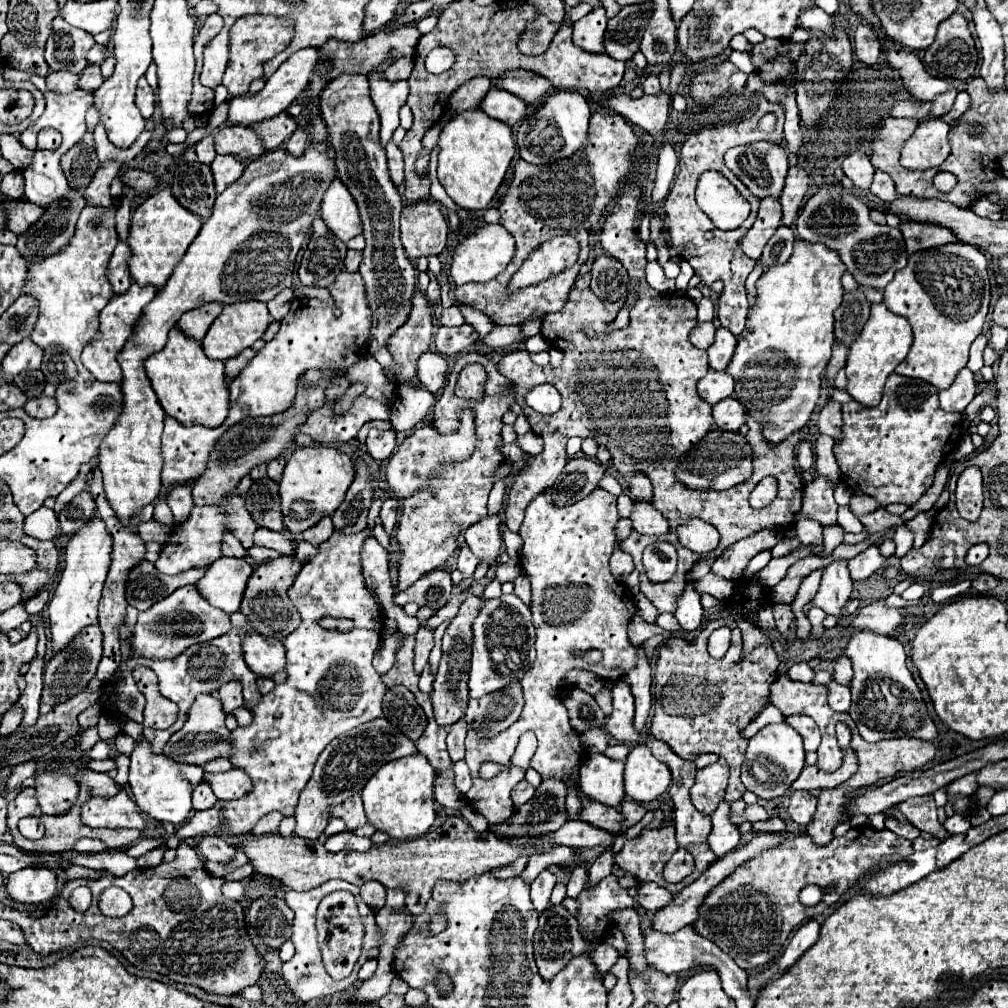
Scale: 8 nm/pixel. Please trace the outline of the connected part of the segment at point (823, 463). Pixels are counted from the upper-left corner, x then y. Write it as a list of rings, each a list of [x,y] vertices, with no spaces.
[[[820,434],[820,438],[816,440],[816,462],[814,462],[814,470],[816,476],[824,476],[832,482],[832,486],[836,488],[840,484],[840,470],[836,464],[836,458],[832,454],[832,446],[834,440],[830,436]]]

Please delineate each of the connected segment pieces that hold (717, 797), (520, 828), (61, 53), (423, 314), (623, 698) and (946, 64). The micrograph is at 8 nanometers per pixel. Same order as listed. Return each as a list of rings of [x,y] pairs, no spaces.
[[[724,758],[696,772],[696,782],[690,788],[690,798],[694,807],[700,811],[714,810],[718,802],[724,798],[724,790],[728,784],[728,764]]]
[[[544,778],[534,796],[516,812],[510,820],[494,828],[494,834],[506,834],[510,838],[532,838],[558,830],[568,820],[564,806],[564,782],[558,778]]]
[[[58,14],[52,34],[46,42],[46,64],[50,66],[50,70],[68,70],[80,74],[88,66],[86,52],[92,44],[92,34],[68,26],[68,22],[64,22],[64,18],[60,18]]]
[[[422,292],[412,294],[412,310],[406,318],[406,322],[392,334],[388,340],[388,352],[392,354],[396,362],[396,374],[390,376],[390,372],[384,368],[382,372],[386,378],[390,378],[396,386],[410,384],[412,388],[420,388],[420,380],[416,376],[416,362],[418,358],[428,352],[432,344],[432,312],[430,312],[430,302]]]
[[[620,680],[614,690],[614,710],[606,718],[606,732],[616,740],[616,742],[638,742],[640,734],[634,728],[634,698],[632,692],[628,690],[628,684]]]
[[[954,12],[938,26],[936,40],[924,52],[924,62],[946,78],[968,80],[974,76],[978,54],[962,14]]]

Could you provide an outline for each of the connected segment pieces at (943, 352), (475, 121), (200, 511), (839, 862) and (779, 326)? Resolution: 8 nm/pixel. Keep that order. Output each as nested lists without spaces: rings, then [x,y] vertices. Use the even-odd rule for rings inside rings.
[[[960,242],[916,252],[908,258],[906,268],[896,272],[894,280],[884,288],[884,304],[890,312],[904,316],[914,330],[914,344],[894,372],[926,380],[940,390],[950,388],[956,374],[968,362],[970,344],[986,322],[990,304],[988,260],[978,248]],[[934,262],[936,268],[940,268],[936,274],[926,270],[928,266],[934,266]]]
[[[466,110],[456,114],[440,132],[438,178],[446,194],[464,210],[484,210],[494,198],[510,160],[516,154],[512,128],[488,118],[482,110]]]
[[[232,490],[220,506],[194,506],[188,520],[174,526],[170,538],[166,540],[160,552],[156,568],[164,574],[178,574],[190,568],[206,568],[216,558],[220,558],[220,544],[222,544],[224,532],[232,532],[242,542],[242,546],[248,550],[254,544],[252,536],[256,530],[258,530],[256,522],[252,522],[250,514],[244,510],[242,496],[236,490]]]
[[[870,826],[852,828],[842,838],[834,838],[828,846],[816,846],[808,834],[788,838],[776,848],[768,848],[760,856],[746,860],[724,878],[704,898],[692,926],[700,936],[712,940],[724,952],[734,954],[734,962],[740,968],[752,970],[764,966],[780,954],[796,926],[824,912],[872,870],[872,866],[896,862],[896,854],[898,858],[906,858],[912,852],[914,848],[906,838],[900,838],[890,830],[878,832]],[[808,884],[816,884],[822,890],[826,888],[824,898],[812,908],[798,900],[798,892]]]
[[[804,240],[794,242],[794,254],[780,266],[770,266],[756,282],[756,302],[748,312],[746,328],[738,336],[734,356],[726,372],[734,378],[734,398],[744,406],[746,414],[762,424],[766,442],[778,446],[790,434],[802,430],[820,398],[820,376],[832,356],[834,344],[834,310],[842,302],[840,276],[846,270],[834,250]]]

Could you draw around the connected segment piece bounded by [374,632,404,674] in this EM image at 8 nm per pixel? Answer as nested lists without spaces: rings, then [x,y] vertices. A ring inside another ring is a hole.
[[[394,634],[394,636],[384,636],[384,640],[380,642],[380,650],[374,656],[374,668],[376,672],[384,674],[392,668],[394,664],[394,648],[400,646],[400,638],[404,638],[404,634]]]

